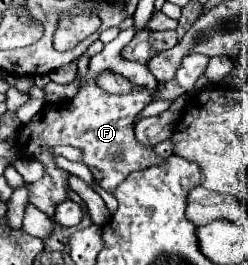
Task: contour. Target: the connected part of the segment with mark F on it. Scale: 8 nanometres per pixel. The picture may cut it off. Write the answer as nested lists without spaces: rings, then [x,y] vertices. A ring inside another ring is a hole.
[[[133,27],[121,31],[111,43],[105,45],[105,49],[91,57],[89,63],[89,71],[87,71],[87,79],[83,83],[83,87],[79,89],[79,93],[65,101],[65,103],[47,103],[43,105],[43,109],[25,125],[21,125],[19,135],[17,135],[17,149],[21,153],[21,157],[29,159],[37,159],[39,163],[43,163],[45,173],[41,179],[37,179],[35,183],[29,185],[29,201],[43,211],[45,215],[53,217],[55,215],[55,207],[61,201],[67,201],[67,191],[69,191],[69,173],[61,167],[57,167],[55,163],[55,155],[53,155],[53,147],[57,145],[71,145],[83,151],[81,161],[89,167],[93,179],[97,181],[99,187],[103,187],[105,191],[113,193],[115,187],[133,171],[141,171],[153,165],[163,165],[165,159],[159,157],[155,153],[153,147],[143,145],[135,139],[135,123],[137,123],[137,115],[157,97],[159,93],[159,83],[157,79],[151,75],[151,71],[147,69],[147,65],[141,63],[131,63],[119,57],[121,49],[133,39]],[[103,71],[111,71],[115,75],[127,77],[135,87],[135,91],[127,93],[127,95],[111,95],[105,89],[101,89],[97,85],[97,75],[101,75]]]

